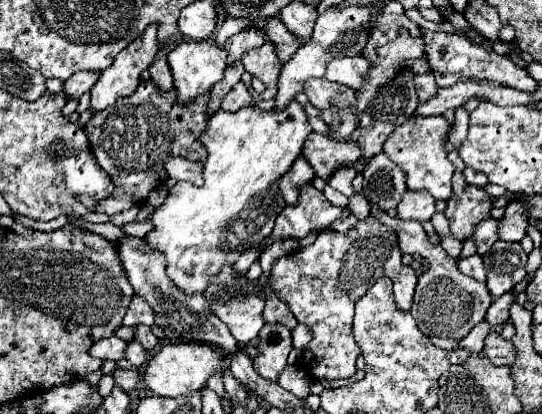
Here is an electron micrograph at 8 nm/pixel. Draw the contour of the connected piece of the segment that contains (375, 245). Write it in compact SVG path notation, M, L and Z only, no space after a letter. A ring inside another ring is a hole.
M369 215L365 221L357 221L349 233L321 231L311 247L283 255L273 263L269 275L273 293L289 305L299 323L305 323L313 331L313 341L303 355L305 371L311 377L319 381L337 381L347 379L357 371L355 359L361 351L351 333L353 303L365 295L367 287L373 285L377 277L389 277L393 281L398 308L410 311L417 275L411 267L401 263L401 255L397 233Z

